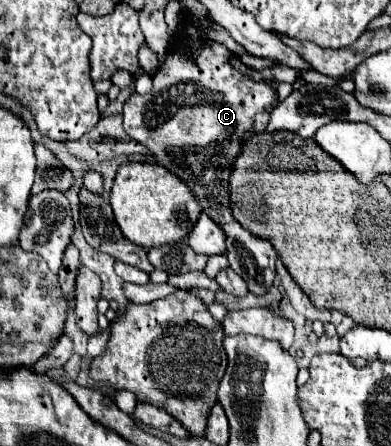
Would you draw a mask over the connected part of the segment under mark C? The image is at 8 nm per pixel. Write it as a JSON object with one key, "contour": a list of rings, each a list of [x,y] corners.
{"contour":[[[181,26],[175,36],[173,50],[167,52],[159,72],[153,76],[153,90],[145,96],[131,96],[123,108],[123,126],[125,132],[145,146],[157,164],[163,164],[179,176],[187,186],[191,186],[193,196],[199,200],[203,212],[223,228],[227,236],[227,260],[229,268],[233,268],[249,286],[253,294],[265,294],[265,290],[273,284],[275,278],[275,258],[277,252],[269,240],[263,240],[249,230],[245,230],[231,214],[229,208],[229,182],[231,182],[231,164],[235,164],[235,156],[243,150],[243,144],[253,134],[253,116],[259,112],[269,112],[277,104],[277,92],[273,88],[273,80],[253,80],[249,74],[243,74],[231,64],[231,58],[241,58],[231,52],[221,42],[209,40],[195,26]]]}

